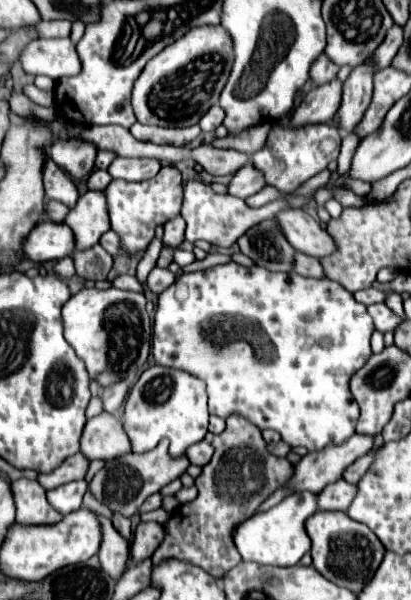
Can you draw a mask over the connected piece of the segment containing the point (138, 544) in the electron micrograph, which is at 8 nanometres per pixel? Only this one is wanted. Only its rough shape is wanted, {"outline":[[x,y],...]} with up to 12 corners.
{"outline":[[141,522],[131,544],[131,564],[151,558],[163,530],[157,522]]}

